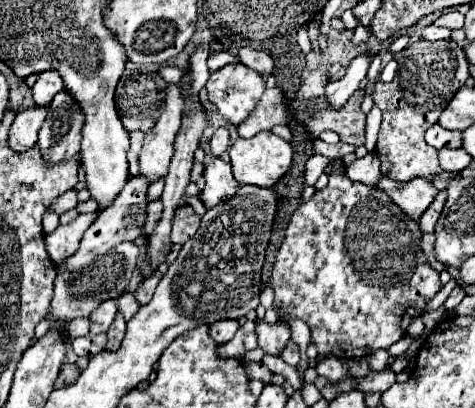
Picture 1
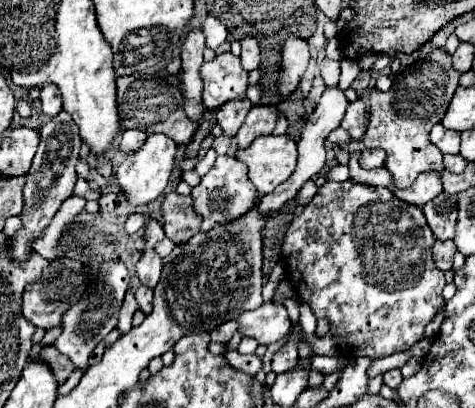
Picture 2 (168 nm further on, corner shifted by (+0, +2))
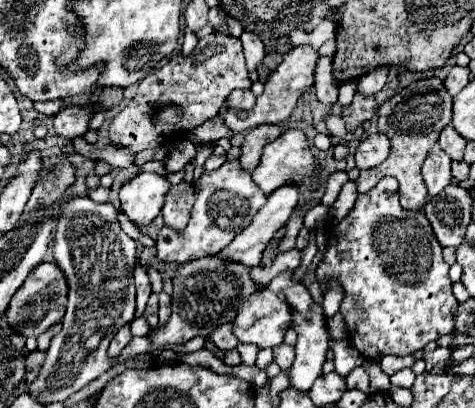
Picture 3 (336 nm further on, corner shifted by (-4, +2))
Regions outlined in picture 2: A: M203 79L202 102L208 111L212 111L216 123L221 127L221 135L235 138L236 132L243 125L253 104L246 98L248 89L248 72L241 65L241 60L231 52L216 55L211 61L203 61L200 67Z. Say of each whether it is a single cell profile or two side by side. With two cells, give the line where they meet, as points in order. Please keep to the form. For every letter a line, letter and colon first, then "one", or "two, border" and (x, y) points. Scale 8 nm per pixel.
A: two, border (247, 98), (233, 99), (225, 102), (213, 112)

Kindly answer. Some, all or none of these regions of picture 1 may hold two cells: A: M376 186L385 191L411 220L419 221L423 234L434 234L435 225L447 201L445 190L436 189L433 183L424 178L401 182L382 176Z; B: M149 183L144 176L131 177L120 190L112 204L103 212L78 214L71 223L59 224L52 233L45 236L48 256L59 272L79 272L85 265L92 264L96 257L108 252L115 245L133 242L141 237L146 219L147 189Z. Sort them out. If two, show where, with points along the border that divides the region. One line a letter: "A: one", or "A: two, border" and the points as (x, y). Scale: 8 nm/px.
A: two, border (439, 190), (433, 201), (419, 216), (419, 220)
B: two, border (97, 213), (95, 219), (80, 239), (76, 251), (56, 265)

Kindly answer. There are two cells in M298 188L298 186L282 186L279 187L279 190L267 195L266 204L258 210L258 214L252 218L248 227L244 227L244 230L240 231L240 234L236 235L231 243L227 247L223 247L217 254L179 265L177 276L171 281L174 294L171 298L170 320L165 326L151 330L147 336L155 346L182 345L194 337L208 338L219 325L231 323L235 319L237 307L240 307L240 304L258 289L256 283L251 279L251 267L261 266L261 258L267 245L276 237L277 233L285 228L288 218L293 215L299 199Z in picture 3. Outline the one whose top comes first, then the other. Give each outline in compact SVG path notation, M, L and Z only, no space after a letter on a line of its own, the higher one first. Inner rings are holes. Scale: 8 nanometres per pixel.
M282 186L279 187L279 190L267 195L266 204L258 210L258 214L252 218L248 227L244 227L244 230L240 231L240 234L236 235L231 243L227 247L223 247L215 256L221 262L239 263L249 268L261 266L261 258L267 245L276 237L277 233L285 228L288 218L297 208L298 188L298 186Z
M215 255L179 265L179 272L171 282L174 287L174 294L171 298L170 320L165 326L151 330L147 336L155 346L182 345L194 337L210 337L219 325L231 323L236 317L237 307L240 307L240 304L258 289L256 283L251 279L251 268L239 263L221 262Z

